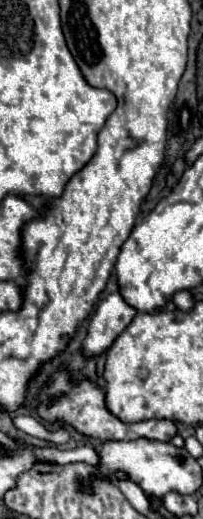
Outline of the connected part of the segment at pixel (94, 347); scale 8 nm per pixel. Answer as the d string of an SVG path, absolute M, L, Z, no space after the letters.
M118 292L102 298L90 320L88 334L82 340L80 352L86 358L100 356L102 352L106 352L108 346L116 340L116 336L130 324L134 314L136 310L128 306Z

